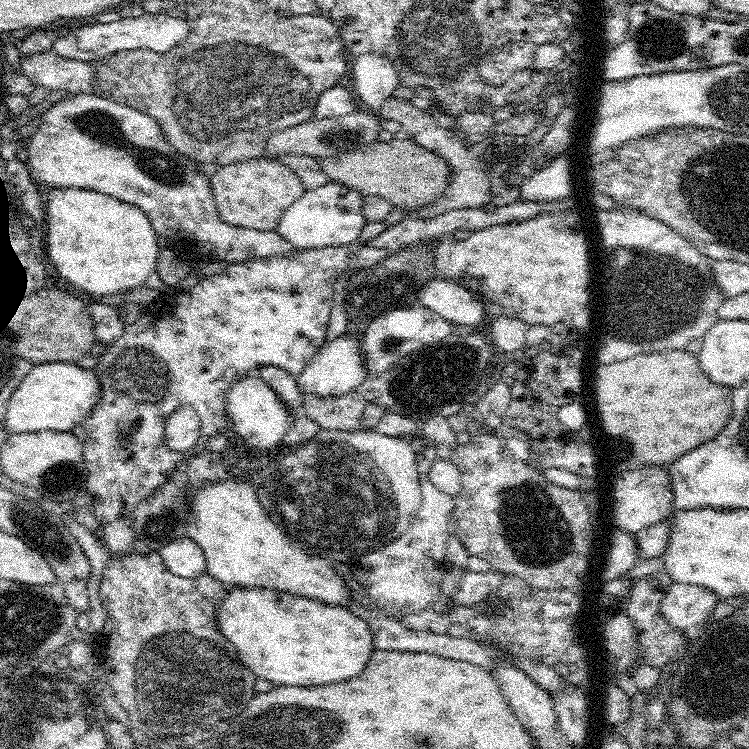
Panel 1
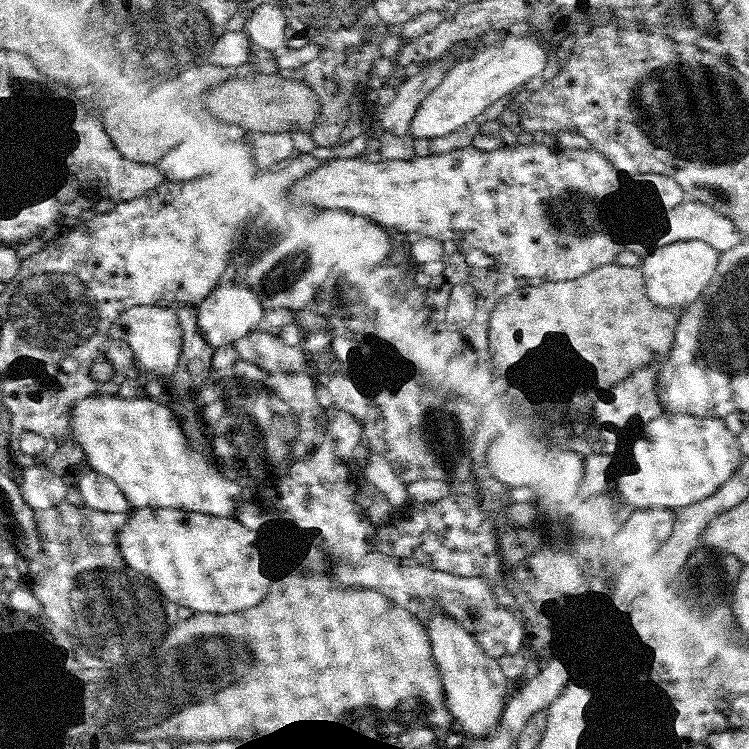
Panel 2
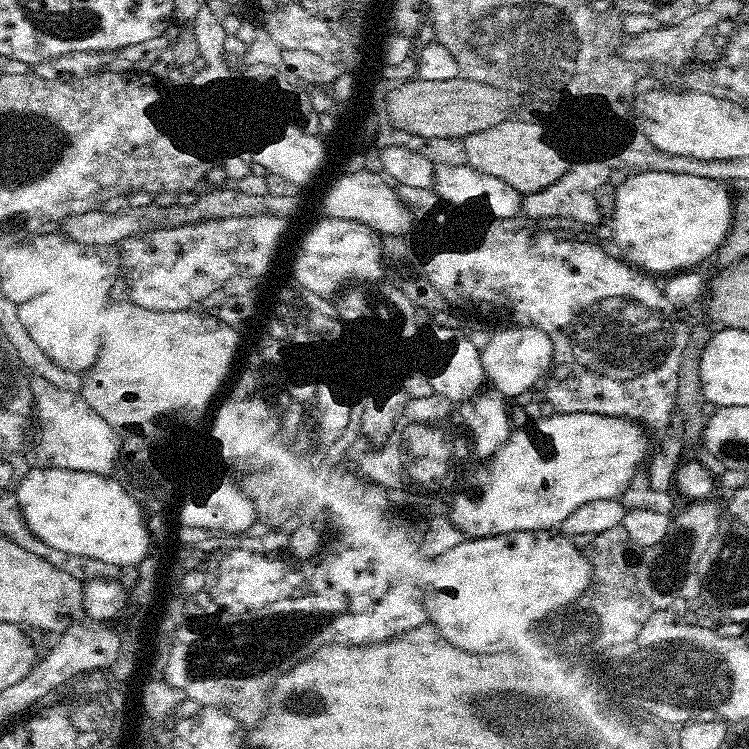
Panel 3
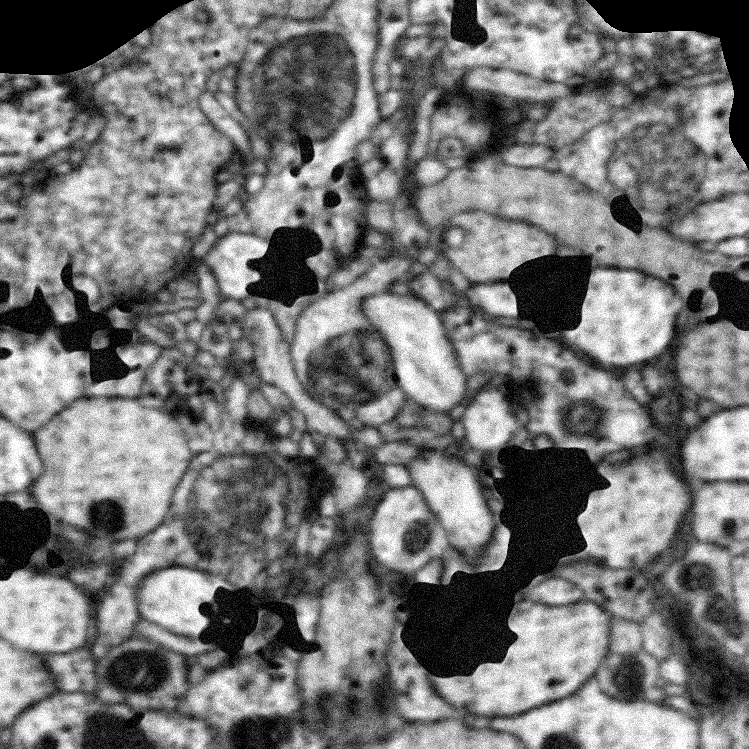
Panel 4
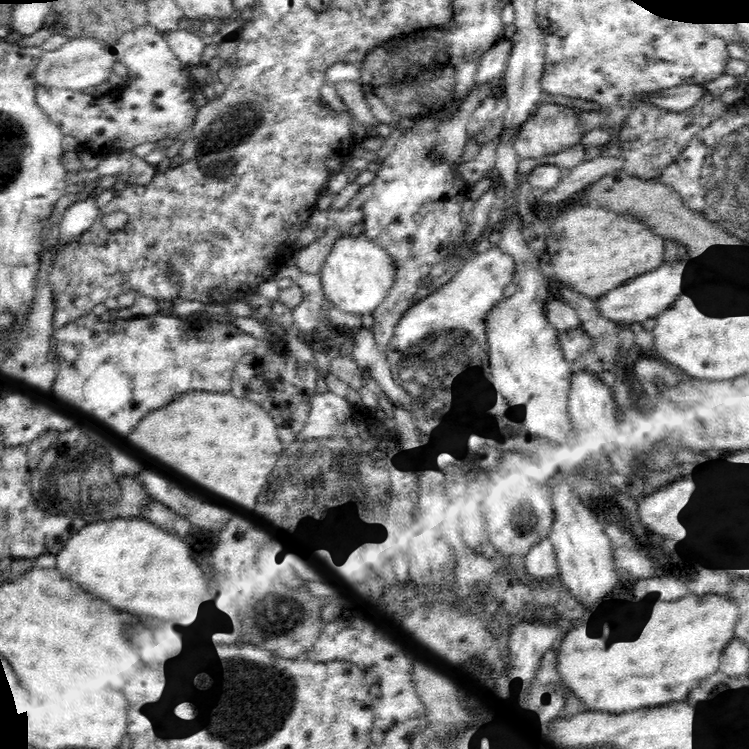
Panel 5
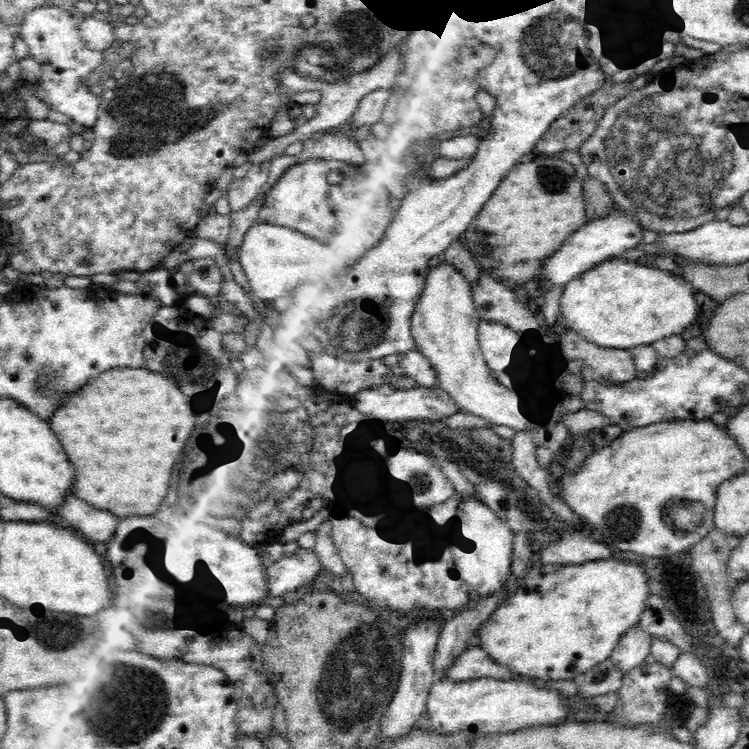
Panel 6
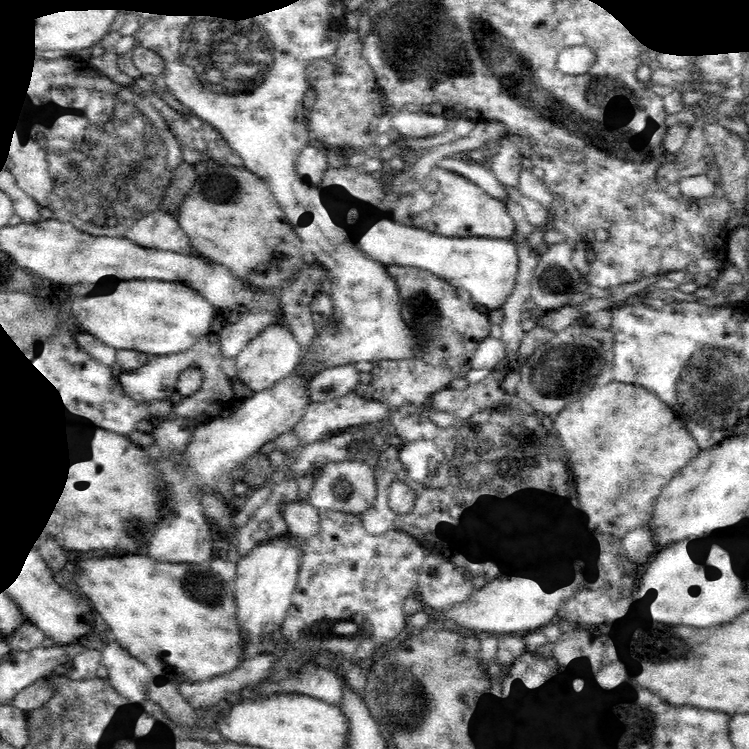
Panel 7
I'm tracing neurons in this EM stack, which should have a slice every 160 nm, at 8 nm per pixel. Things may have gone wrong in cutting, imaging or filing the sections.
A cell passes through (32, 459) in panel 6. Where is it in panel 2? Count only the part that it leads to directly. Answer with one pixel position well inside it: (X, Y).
(673, 276)

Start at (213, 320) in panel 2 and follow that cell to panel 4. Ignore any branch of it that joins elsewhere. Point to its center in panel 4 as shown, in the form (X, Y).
(450, 487)

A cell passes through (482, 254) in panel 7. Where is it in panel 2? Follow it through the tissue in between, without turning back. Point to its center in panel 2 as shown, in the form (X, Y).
(469, 87)

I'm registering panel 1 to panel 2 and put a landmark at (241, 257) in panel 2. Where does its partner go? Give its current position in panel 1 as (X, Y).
(334, 331)

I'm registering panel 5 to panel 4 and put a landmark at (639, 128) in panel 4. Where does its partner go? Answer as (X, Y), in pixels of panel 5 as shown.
(745, 137)

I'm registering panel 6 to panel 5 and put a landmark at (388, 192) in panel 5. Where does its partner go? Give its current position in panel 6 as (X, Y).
(292, 174)

